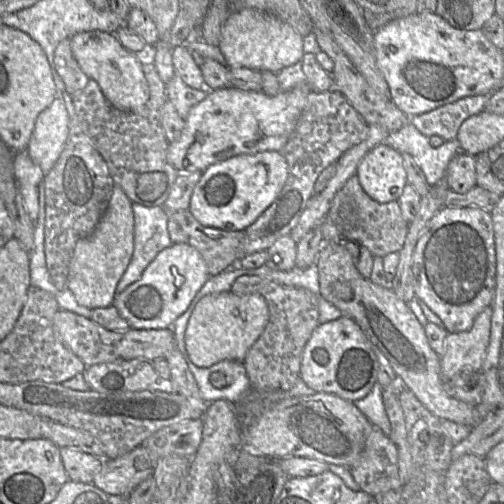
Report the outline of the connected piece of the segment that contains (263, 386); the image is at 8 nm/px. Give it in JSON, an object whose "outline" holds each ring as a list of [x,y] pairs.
{"outline":[[[251,275],[238,277],[230,291],[236,295],[260,294],[269,309],[269,322],[243,361],[252,388],[257,391],[290,390],[300,376],[302,351],[320,324],[318,296],[305,288]]]}

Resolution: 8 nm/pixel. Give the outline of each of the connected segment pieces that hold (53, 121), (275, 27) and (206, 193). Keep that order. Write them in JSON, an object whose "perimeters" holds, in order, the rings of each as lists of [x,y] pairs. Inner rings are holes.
{"perimeters":[[[[58,95],[36,119],[27,147],[32,161],[46,175],[61,156],[69,135],[69,114],[63,98]]],[[[243,9],[233,12],[225,21],[218,48],[229,68],[278,73],[302,60],[303,38],[290,24],[275,15],[257,9]]],[[[279,151],[242,154],[209,166],[194,188],[189,210],[204,226],[244,231],[277,198],[288,177],[288,164]]]]}

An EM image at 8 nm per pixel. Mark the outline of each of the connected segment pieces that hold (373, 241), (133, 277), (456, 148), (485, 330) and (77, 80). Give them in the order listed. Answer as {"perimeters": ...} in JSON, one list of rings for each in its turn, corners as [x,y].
{"perimeters":[[[[356,174],[350,177],[335,194],[327,218],[346,239],[359,242],[373,256],[381,258],[402,249],[409,227],[409,223],[402,215],[398,201],[388,203],[374,201],[365,193]]],[[[132,203],[134,214],[134,251],[131,261],[116,287],[116,295],[140,279],[157,254],[172,246],[168,232],[168,212],[164,207]]],[[[411,123],[397,132],[390,133],[383,143],[398,152],[410,154],[423,171],[430,186],[436,185],[445,177],[447,166],[455,154],[460,151],[459,141],[445,141],[438,148],[430,145],[430,137],[424,136]]],[[[492,306],[486,307],[468,331],[448,333],[445,353],[440,357],[441,374],[445,381],[464,371],[481,371],[490,343]]],[[[70,37],[59,42],[55,49],[54,61],[57,72],[70,94],[81,91],[87,85],[90,78],[83,72],[73,55]]]]}

